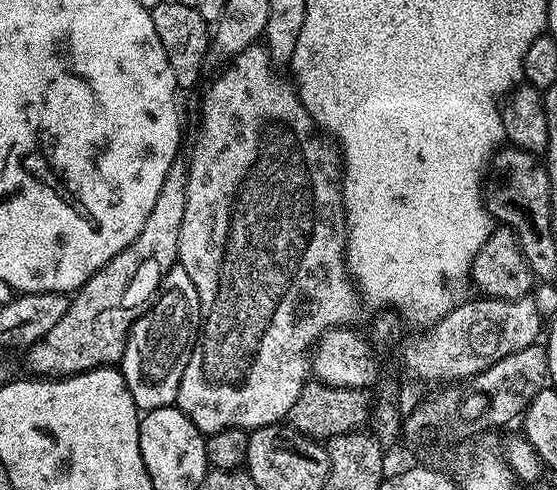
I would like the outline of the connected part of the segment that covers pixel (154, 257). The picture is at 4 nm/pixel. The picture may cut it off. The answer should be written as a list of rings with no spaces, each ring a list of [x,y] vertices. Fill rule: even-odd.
[[[175,166],[167,174],[163,182],[163,190],[159,190],[159,198],[155,198],[155,206],[151,214],[147,214],[147,222],[143,222],[143,230],[139,230],[139,238],[124,248],[111,262],[107,262],[92,276],[82,288],[78,288],[69,301],[67,314],[52,330],[47,330],[43,338],[39,338],[27,349],[29,368],[37,378],[64,378],[78,376],[80,372],[90,372],[92,368],[120,365],[125,353],[125,343],[129,337],[129,328],[140,318],[147,305],[156,297],[161,280],[168,268],[177,264],[177,247],[179,246],[179,226],[183,222],[183,206],[185,205],[185,173],[186,169]]]

